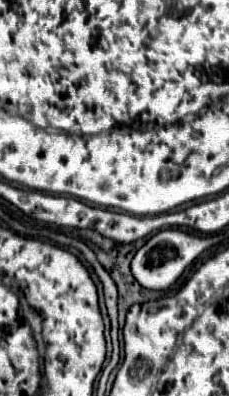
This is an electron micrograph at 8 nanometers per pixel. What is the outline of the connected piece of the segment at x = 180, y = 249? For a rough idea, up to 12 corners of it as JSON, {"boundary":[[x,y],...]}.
{"boundary":[[164,229],[134,255],[134,279],[168,289],[210,237]]}

